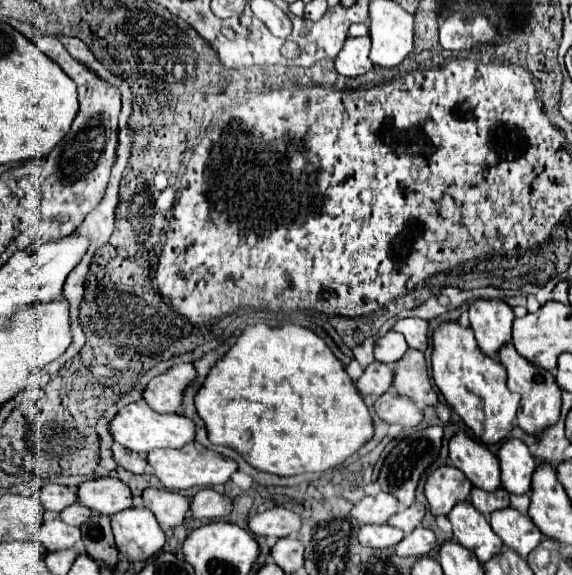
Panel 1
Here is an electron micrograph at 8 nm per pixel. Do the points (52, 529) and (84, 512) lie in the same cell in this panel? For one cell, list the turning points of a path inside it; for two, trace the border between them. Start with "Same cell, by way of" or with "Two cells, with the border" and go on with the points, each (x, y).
Two cells, with the border (57, 515), (64, 523), (80, 528)

